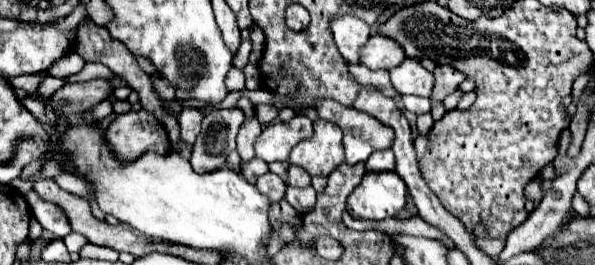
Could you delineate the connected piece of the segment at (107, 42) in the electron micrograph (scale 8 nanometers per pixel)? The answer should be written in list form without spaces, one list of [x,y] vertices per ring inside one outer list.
[[[89,18],[87,20],[83,20],[81,24],[79,24],[79,32],[77,32],[77,42],[75,42],[75,52],[77,54],[81,54],[81,58],[85,58],[85,62],[101,62],[101,64],[105,64],[109,70],[113,70],[115,74],[119,74],[119,76],[123,76],[123,80],[133,88],[133,90],[137,90],[141,96],[139,96],[139,100],[143,102],[141,104],[141,108],[143,110],[147,110],[147,112],[151,112],[163,126],[165,126],[165,130],[167,130],[167,134],[169,134],[169,140],[171,140],[171,144],[173,146],[177,146],[179,142],[179,124],[177,124],[177,120],[173,118],[173,116],[167,116],[165,112],[163,112],[163,106],[165,106],[165,102],[153,92],[153,84],[151,84],[151,78],[137,66],[137,60],[135,60],[135,56],[133,54],[129,54],[129,50],[125,50],[125,46],[121,46],[121,42],[115,42],[113,38],[109,38],[109,32],[105,30],[105,28],[101,28],[101,26],[95,26]]]

